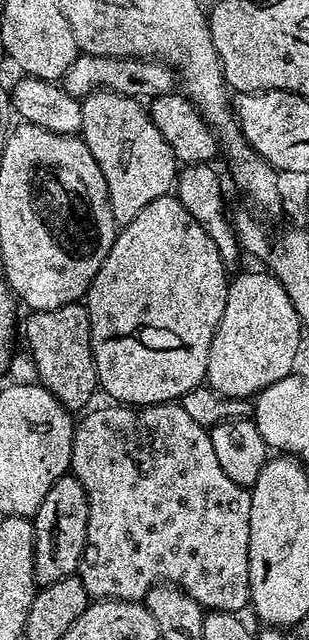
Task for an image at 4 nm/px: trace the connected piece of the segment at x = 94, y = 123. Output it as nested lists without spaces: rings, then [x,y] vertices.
[[[98,91],[81,100],[84,121],[80,137],[88,145],[92,157],[96,157],[96,165],[100,165],[100,173],[104,173],[104,181],[108,185],[108,197],[112,205],[112,217],[115,224],[130,223],[144,209],[144,205],[152,205],[156,197],[171,194],[176,183],[180,164],[174,157],[174,150],[164,141],[160,129],[150,119],[149,110],[139,100],[120,97],[111,91]]]

